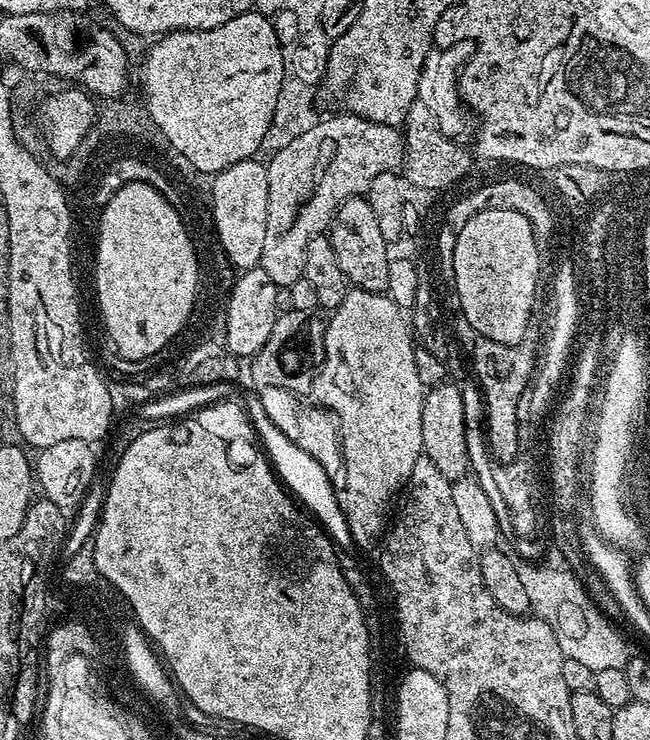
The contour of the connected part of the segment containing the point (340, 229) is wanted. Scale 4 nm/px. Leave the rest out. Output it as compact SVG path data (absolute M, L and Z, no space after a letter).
M349 198L336 211L336 218L330 229L330 239L334 246L334 255L338 257L338 266L342 266L342 274L348 279L349 285L360 288L364 292L383 293L388 288L388 258L386 246L388 241L378 231L378 221L374 219L374 210L368 205L367 199Z

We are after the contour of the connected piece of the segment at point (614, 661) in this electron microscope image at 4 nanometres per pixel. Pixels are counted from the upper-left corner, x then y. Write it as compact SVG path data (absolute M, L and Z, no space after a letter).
M518 563L522 587L526 589L531 611L545 620L558 638L558 646L565 656L590 666L590 670L624 668L630 657L628 644L616 633L616 628L596 609L588 592L568 572L556 568L539 568L536 564Z

